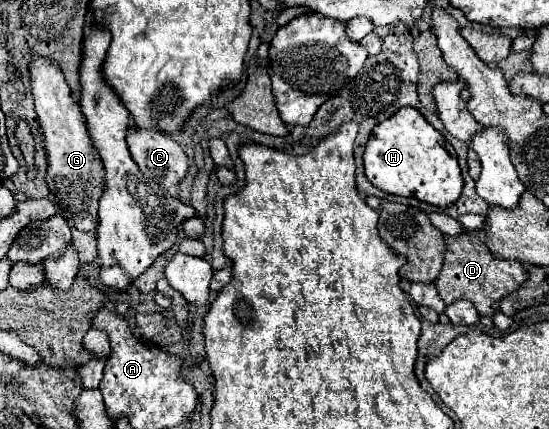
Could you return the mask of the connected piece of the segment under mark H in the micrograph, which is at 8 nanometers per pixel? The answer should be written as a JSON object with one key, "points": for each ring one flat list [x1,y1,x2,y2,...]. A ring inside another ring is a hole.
{"points":[[413,107,399,109,373,129,373,135,365,145,363,161,367,179,391,195,415,197,443,209,453,205,463,191,463,177,455,151]]}

